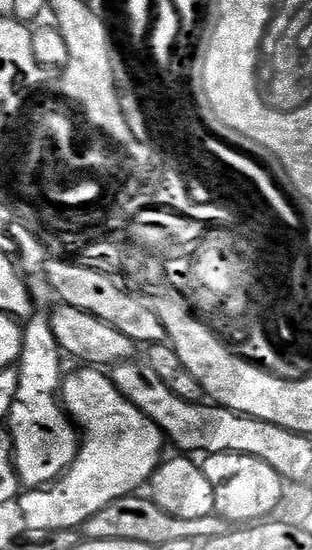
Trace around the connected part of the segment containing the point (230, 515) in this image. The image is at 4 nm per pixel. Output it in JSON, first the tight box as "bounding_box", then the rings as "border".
{"bounding_box":[203,454,284,524],"border":[[[209,454],[203,459],[204,475],[214,488],[215,514],[230,524],[255,524],[273,517],[284,498],[284,477],[266,460],[254,460],[254,456],[241,454]]]}

